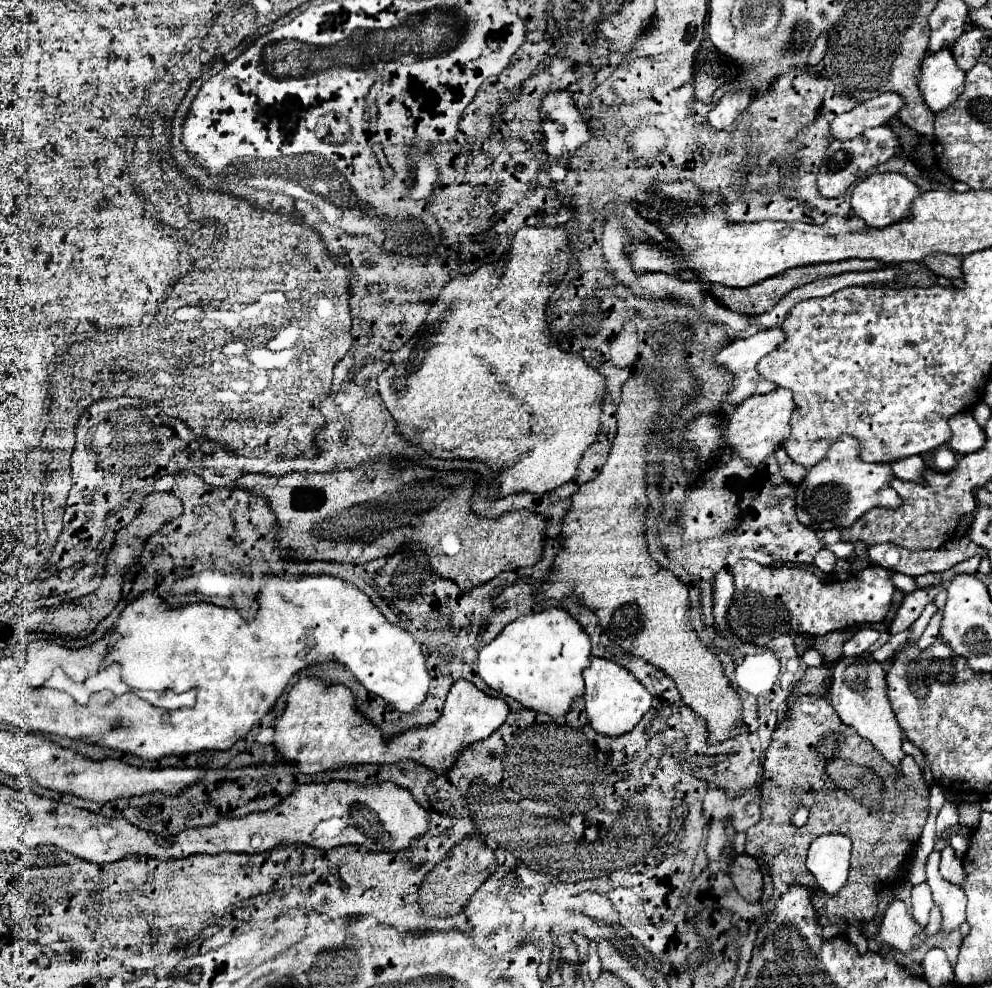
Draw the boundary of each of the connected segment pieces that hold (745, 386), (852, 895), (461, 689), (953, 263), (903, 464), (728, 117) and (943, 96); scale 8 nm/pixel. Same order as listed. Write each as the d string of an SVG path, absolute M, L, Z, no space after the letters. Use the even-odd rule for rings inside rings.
M773 326L773 328L767 328L767 330L763 330L763 332L757 332L755 336L749 336L749 338L737 338L737 340L733 340L727 348L723 348L723 350L717 354L715 362L721 364L721 366L725 366L725 368L729 368L729 370L733 372L733 376L735 376L735 386L733 386L733 390L729 392L727 402L741 404L743 400L747 400L747 398L751 398L751 396L755 396L755 394L767 394L767 392L773 392L773 390L775 390L775 386L773 386L771 382L759 380L757 362L759 362L763 356L767 356L769 352L773 352L779 344L783 344L783 338L785 338L785 336L783 336L783 328L781 328L781 326Z
M799 696L789 710L785 712L785 718L777 724L773 732L771 746L767 748L767 756L763 762L763 804L761 804L761 818L755 826L747 830L747 842L745 842L745 854L763 858L773 876L773 886L777 894L787 892L791 884L807 884L815 886L815 876L807 872L805 858L807 848L811 846L811 840L821 834L843 834L849 836L853 842L853 856L851 856L851 876L847 884L835 896L823 898L819 896L815 900L819 922L823 924L823 936L831 938L833 934L845 932L851 942L859 944L861 952L867 952L867 938L863 934L869 920L877 914L879 904L879 890L891 884L899 884L903 876L895 876L899 868L907 866L911 862L911 852L917 848L917 842L921 838L923 826L927 822L929 812L929 790L927 784L921 784L921 770L913 762L911 756L905 758L901 772L897 772L891 764L885 764L885 760L863 740L855 728L843 724L831 708L831 702L825 696ZM803 804L809 808L809 822L803 828L795 828L791 824L791 812Z
M303 676L289 694L287 708L275 724L273 744L283 760L299 764L299 770L305 774L333 770L343 764L393 764L401 758L411 758L441 774L451 768L465 746L485 740L511 712L503 698L485 694L469 680L457 680L447 694L439 720L431 724L431 728L409 728L393 738L385 738L383 732L355 708L355 694L345 684L327 684L321 678Z
M935 254L935 256L927 256L925 266L929 270L933 270L937 276L947 276L947 278L961 278L961 262L957 256L943 256L943 254Z
M907 456L899 462L893 464L893 472L901 480L911 480L917 484L923 484L923 472L925 472L925 462L921 456Z
M737 90L737 92L727 92L717 106L709 112L709 124L717 130L731 126L737 116L747 108L747 104L751 102L751 90Z
M943 48L935 54L927 54L921 64L919 88L927 106L939 114L947 110L963 92L965 72L955 64L951 50Z

